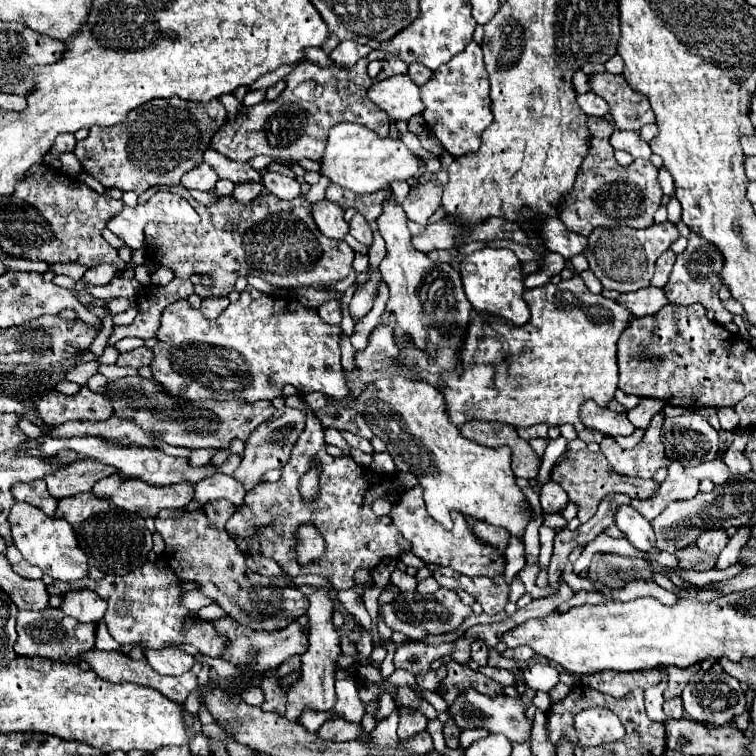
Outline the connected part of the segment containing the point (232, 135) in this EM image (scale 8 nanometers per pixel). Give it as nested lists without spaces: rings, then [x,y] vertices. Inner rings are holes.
[[[387,57],[387,65],[383,75],[371,79],[367,75],[369,59],[361,59],[353,67],[319,67],[309,61],[299,63],[287,75],[287,89],[275,101],[261,101],[249,107],[245,113],[237,115],[235,123],[225,123],[225,131],[217,131],[211,139],[211,147],[225,155],[231,161],[247,163],[257,155],[277,155],[289,159],[313,159],[319,161],[325,151],[325,137],[327,131],[341,123],[353,121],[373,129],[375,133],[387,137],[389,135],[389,117],[383,109],[377,109],[373,101],[367,97],[369,85],[375,81],[387,79],[395,73],[407,73],[407,65],[403,61],[395,61]]]

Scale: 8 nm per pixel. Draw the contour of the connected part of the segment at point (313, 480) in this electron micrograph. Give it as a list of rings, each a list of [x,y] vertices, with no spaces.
[[[313,467],[307,475],[303,475],[299,489],[301,489],[301,495],[305,499],[315,499],[317,497],[317,487],[319,487],[319,469]]]

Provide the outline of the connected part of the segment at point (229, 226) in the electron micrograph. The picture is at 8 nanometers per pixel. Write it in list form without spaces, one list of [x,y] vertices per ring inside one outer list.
[[[183,185],[169,187],[169,190],[187,199],[189,205],[193,205],[193,209],[199,213],[201,221],[197,225],[171,225],[171,227],[149,227],[147,225],[145,227],[147,251],[157,253],[159,263],[173,269],[175,277],[179,279],[189,279],[195,273],[209,275],[213,279],[213,287],[209,289],[209,295],[227,297],[233,291],[237,277],[243,277],[243,275],[257,275],[275,287],[315,287],[319,289],[331,281],[345,279],[353,269],[351,265],[353,265],[355,251],[345,241],[335,243],[321,235],[311,215],[311,203],[303,195],[299,195],[293,201],[281,201],[275,195],[265,195],[265,197],[253,199],[251,203],[239,203],[235,201],[233,195],[225,195],[225,197],[219,197],[211,205],[203,205],[203,203],[197,203]]]

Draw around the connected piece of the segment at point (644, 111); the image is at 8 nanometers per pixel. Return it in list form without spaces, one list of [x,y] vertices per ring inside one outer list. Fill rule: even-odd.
[[[591,75],[591,89],[611,105],[611,115],[617,129],[637,131],[647,123],[655,123],[649,101],[641,93],[633,91],[621,75]]]

